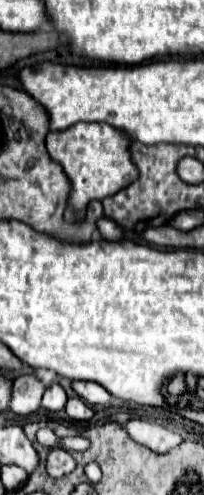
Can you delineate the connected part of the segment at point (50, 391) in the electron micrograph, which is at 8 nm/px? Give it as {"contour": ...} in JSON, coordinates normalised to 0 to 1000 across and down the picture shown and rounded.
{"contour":[[[255,776],[225,784],[216,800],[206,800],[206,824],[245,828],[245,832],[284,832],[304,828],[324,816],[324,792],[294,776]]]}

